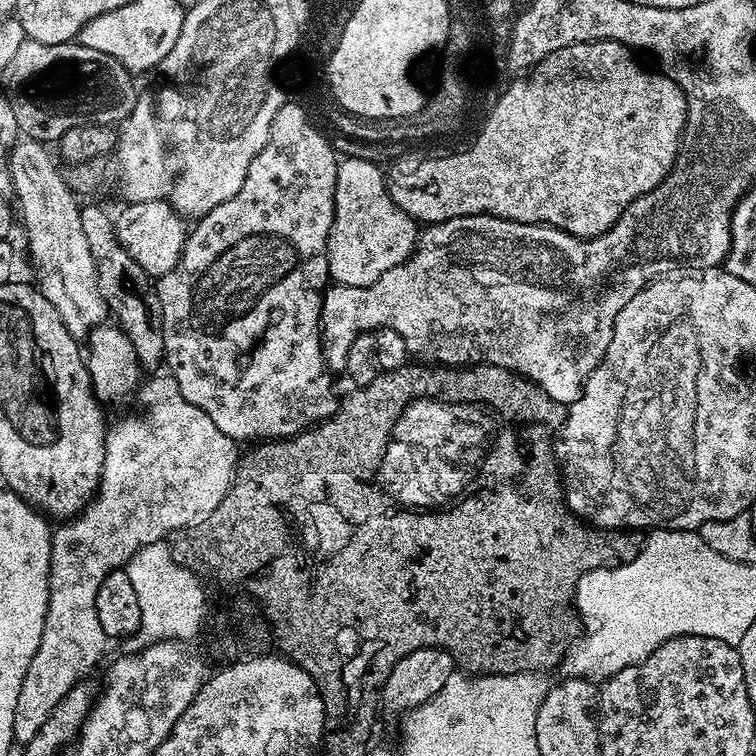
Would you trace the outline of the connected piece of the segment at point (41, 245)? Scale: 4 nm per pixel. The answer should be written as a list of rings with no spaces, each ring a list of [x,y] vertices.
[[[17,139],[8,152],[8,168],[28,248],[33,262],[39,267],[36,286],[57,310],[72,336],[80,340],[83,336],[89,337],[105,321],[107,304],[98,289],[97,266],[87,245],[86,234],[82,231],[79,199],[69,187],[65,175],[59,172],[57,161],[47,148],[39,140]]]

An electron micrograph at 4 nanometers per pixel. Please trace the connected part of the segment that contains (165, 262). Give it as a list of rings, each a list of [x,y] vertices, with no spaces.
[[[147,200],[137,204],[125,203],[120,217],[115,217],[118,242],[142,266],[145,274],[152,278],[165,276],[178,262],[178,258],[184,249],[184,242],[188,239],[189,229],[184,228],[185,217],[181,216],[175,208],[163,200]]]

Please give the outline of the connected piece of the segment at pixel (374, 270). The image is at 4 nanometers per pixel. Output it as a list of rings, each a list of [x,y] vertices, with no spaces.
[[[352,156],[349,160],[341,159],[336,166],[336,189],[334,190],[334,222],[328,235],[328,275],[337,284],[365,288],[374,282],[386,270],[394,270],[407,260],[416,250],[418,224],[395,204],[388,193],[385,173],[380,173],[376,164]]]

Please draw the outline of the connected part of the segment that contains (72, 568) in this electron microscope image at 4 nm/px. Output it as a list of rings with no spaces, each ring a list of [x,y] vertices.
[[[160,374],[149,375],[152,377],[148,381],[145,379],[138,388],[140,404],[144,407],[144,416],[128,416],[113,432],[111,429],[107,433],[104,441],[104,469],[100,475],[99,492],[93,496],[92,501],[80,515],[73,516],[71,520],[61,523],[60,528],[57,527],[52,533],[50,598],[44,619],[44,629],[42,630],[42,638],[38,642],[38,654],[34,654],[34,662],[30,662],[30,670],[26,670],[26,678],[22,682],[22,694],[18,694],[18,710],[14,710],[14,734],[12,738],[17,745],[28,744],[38,734],[38,730],[42,730],[42,726],[46,726],[46,720],[50,718],[50,714],[54,714],[54,708],[66,698],[66,694],[70,694],[70,690],[75,684],[79,684],[88,678],[92,672],[92,667],[103,658],[104,647],[110,644],[110,638],[102,630],[102,622],[98,622],[98,606],[96,603],[98,602],[98,588],[102,586],[102,582],[106,582],[106,578],[111,572],[123,569],[127,565],[128,559],[138,550],[142,550],[142,546],[161,543],[165,538],[168,538],[164,536],[170,535],[169,537],[171,537],[183,529],[192,528],[195,524],[204,524],[206,518],[210,518],[210,514],[214,514],[214,510],[218,510],[222,498],[226,498],[226,494],[232,489],[232,477],[234,475],[232,451],[238,448],[237,441],[232,440],[226,434],[222,434],[222,430],[218,430],[218,426],[214,426],[214,422],[210,422],[210,414],[195,408],[190,402],[186,402],[186,398],[182,398],[182,390],[178,390],[178,382],[171,374],[156,375]]]

